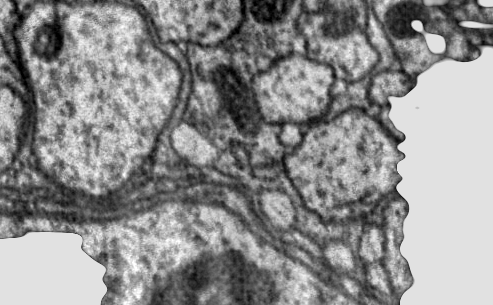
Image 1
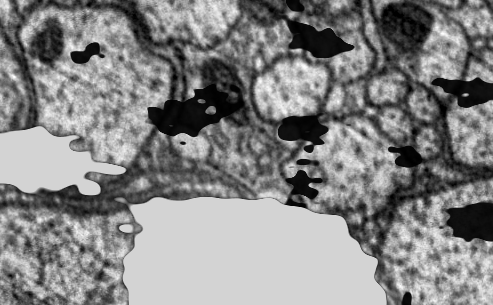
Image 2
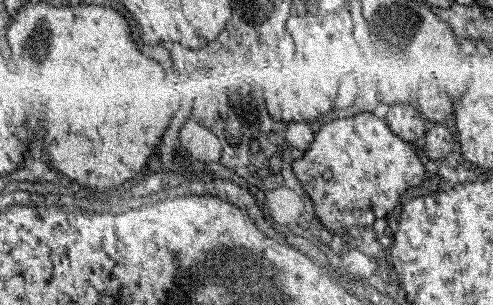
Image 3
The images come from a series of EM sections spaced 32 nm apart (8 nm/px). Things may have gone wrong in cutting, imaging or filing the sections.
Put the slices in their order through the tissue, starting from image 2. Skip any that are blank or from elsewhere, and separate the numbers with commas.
2, 3, 1

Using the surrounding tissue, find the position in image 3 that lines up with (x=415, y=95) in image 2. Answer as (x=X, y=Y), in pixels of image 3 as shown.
(x=425, y=91)

